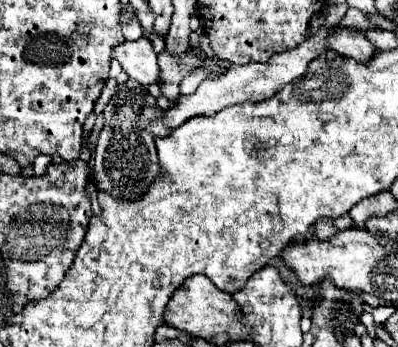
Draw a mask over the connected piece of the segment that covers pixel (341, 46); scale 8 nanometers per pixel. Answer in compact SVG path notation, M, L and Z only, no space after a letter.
M336 31L330 35L330 49L338 51L342 57L352 57L358 63L368 63L378 49L364 37L364 33L356 31Z

